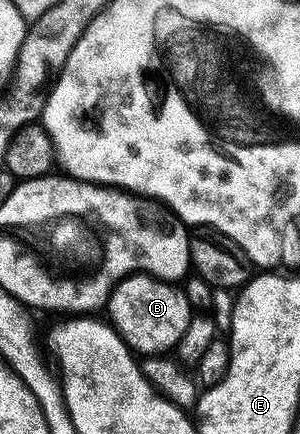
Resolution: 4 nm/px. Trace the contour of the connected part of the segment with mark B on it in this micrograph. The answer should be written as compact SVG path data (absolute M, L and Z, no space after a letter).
M141 273L116 284L110 294L109 311L109 322L118 336L142 357L173 352L192 318L190 302L181 286Z

